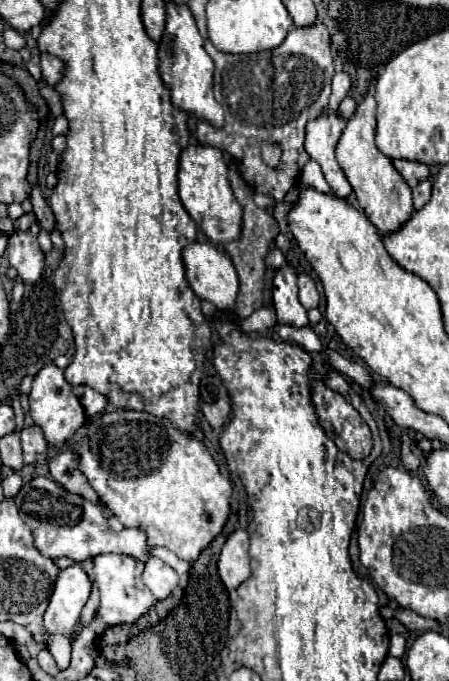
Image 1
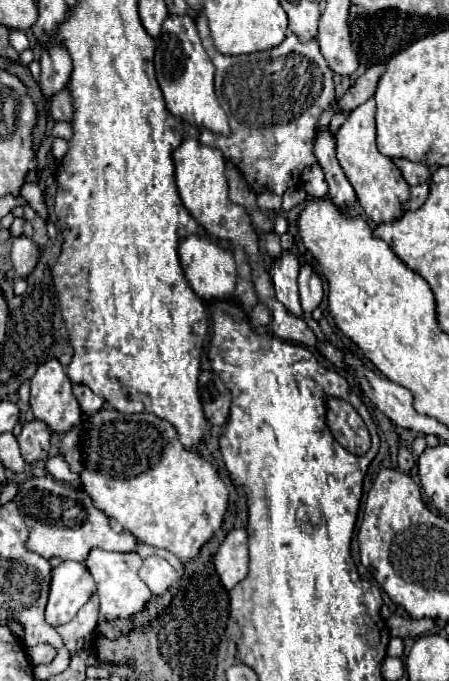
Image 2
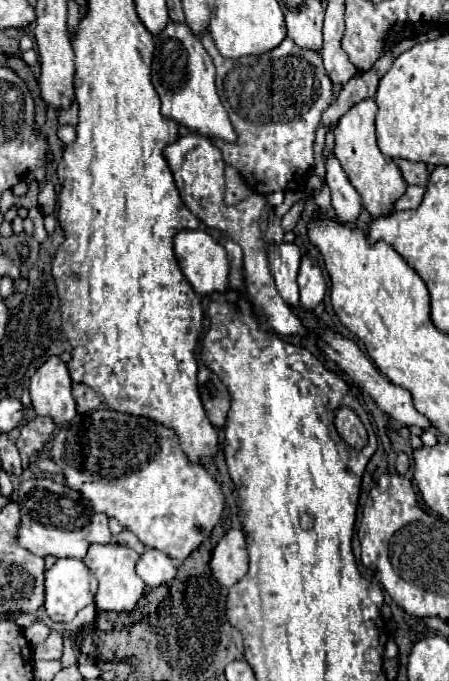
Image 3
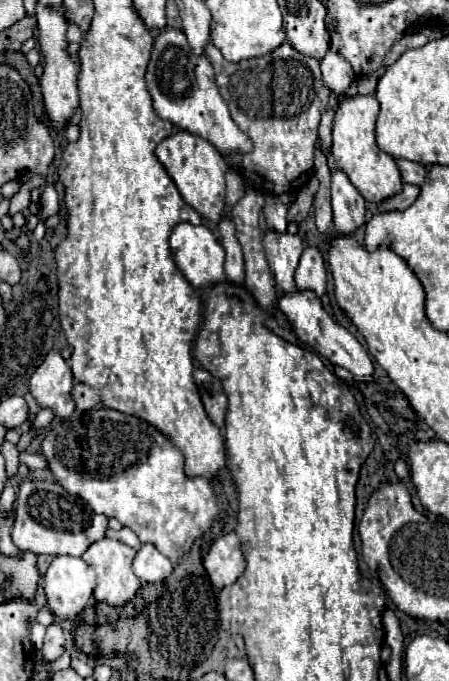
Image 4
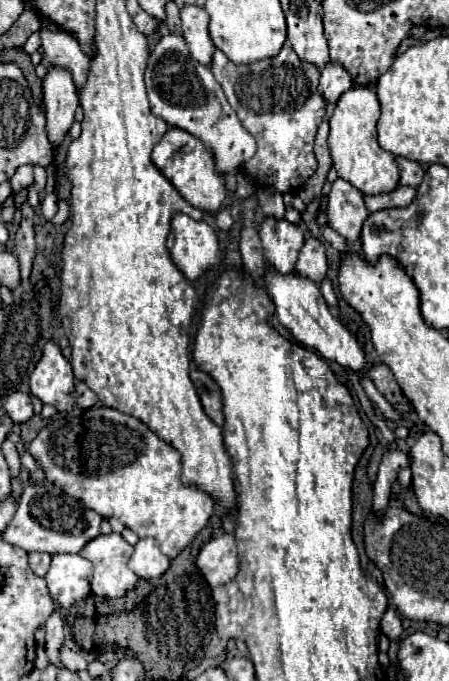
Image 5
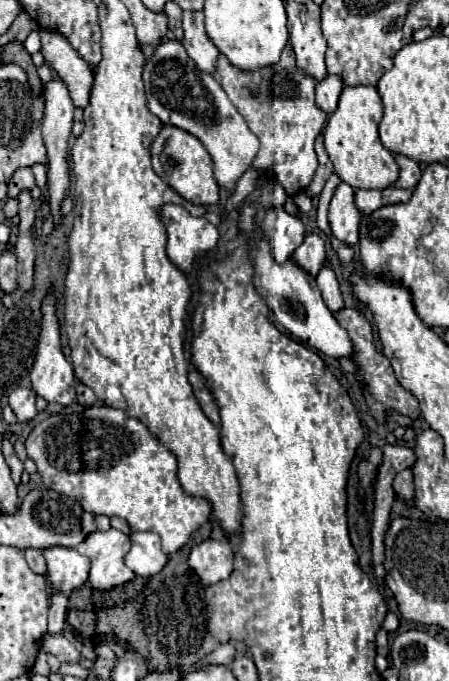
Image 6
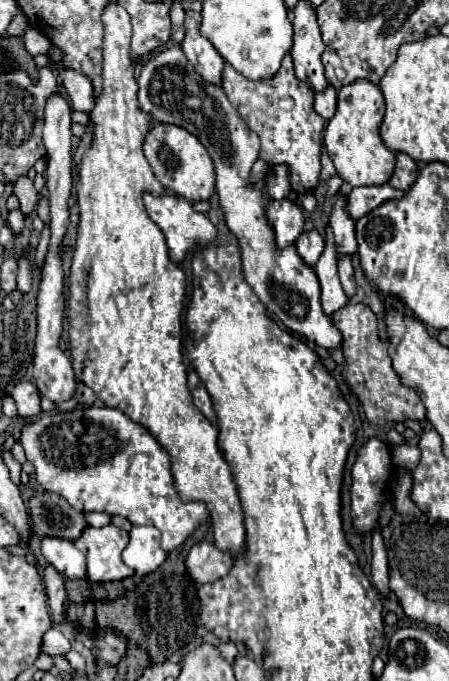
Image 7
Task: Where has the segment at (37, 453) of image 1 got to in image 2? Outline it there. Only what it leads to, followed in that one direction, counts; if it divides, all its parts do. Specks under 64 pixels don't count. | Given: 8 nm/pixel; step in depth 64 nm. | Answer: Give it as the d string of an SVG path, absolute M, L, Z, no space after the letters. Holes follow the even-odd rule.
M32 420L24 424L22 434L18 436L18 444L20 444L20 452L26 463L48 458L50 438L52 438L52 432L42 420Z

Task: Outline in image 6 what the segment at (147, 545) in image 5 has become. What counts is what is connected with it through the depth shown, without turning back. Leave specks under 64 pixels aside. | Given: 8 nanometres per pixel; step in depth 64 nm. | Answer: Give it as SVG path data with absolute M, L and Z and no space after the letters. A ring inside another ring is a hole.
M152 530L146 532L132 532L132 546L128 554L124 556L126 566L144 578L150 578L158 574L164 564L168 562L168 556L160 548L160 536Z

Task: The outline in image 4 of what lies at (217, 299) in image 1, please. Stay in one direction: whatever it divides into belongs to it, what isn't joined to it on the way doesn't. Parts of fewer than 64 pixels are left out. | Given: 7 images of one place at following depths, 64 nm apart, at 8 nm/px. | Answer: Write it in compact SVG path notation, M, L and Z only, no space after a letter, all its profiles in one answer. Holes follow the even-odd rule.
M190 222L176 224L170 234L170 250L176 266L182 270L182 274L188 278L192 286L200 288L224 280L224 248L218 244L216 236L204 224L200 226L192 226Z

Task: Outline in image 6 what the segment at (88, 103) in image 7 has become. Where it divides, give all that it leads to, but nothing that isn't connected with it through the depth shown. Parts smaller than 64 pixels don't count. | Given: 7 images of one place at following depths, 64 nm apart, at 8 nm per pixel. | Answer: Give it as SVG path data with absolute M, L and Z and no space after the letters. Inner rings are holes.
M40 30L42 36L42 56L48 66L60 76L60 80L68 86L70 98L76 108L88 106L88 92L92 90L92 70L90 66L74 52L66 38L56 32Z

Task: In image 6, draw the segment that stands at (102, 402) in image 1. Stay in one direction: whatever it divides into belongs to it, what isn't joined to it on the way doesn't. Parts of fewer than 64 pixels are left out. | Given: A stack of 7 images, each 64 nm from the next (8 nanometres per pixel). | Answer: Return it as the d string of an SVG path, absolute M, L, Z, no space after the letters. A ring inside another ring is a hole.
M78 382L78 384L76 384L76 402L78 402L80 406L92 406L92 404L96 402L94 390L90 390L88 386L84 386L82 382Z

